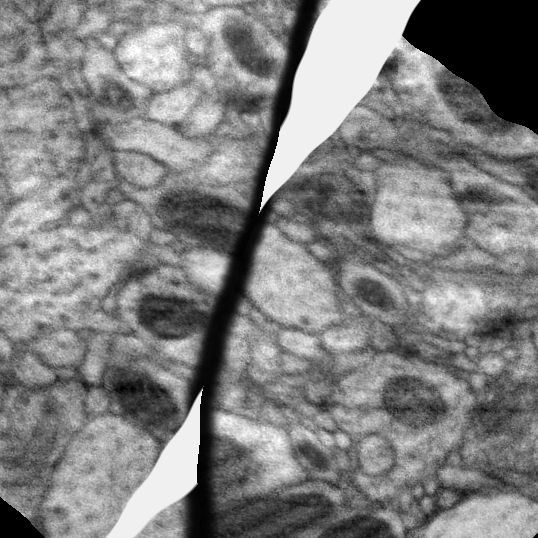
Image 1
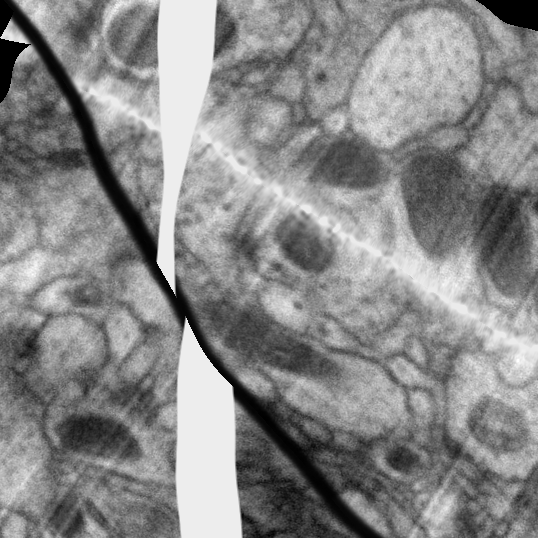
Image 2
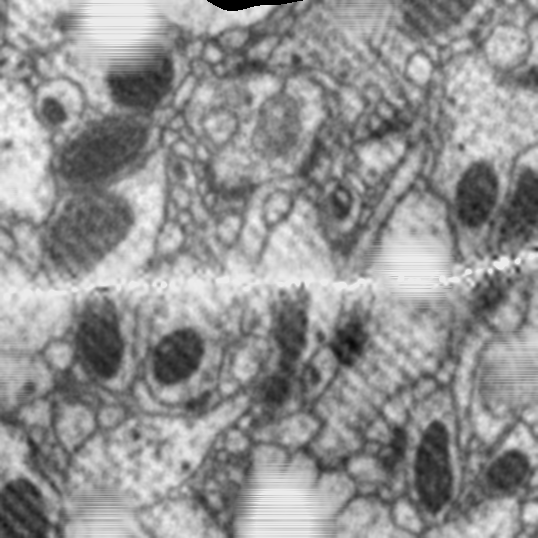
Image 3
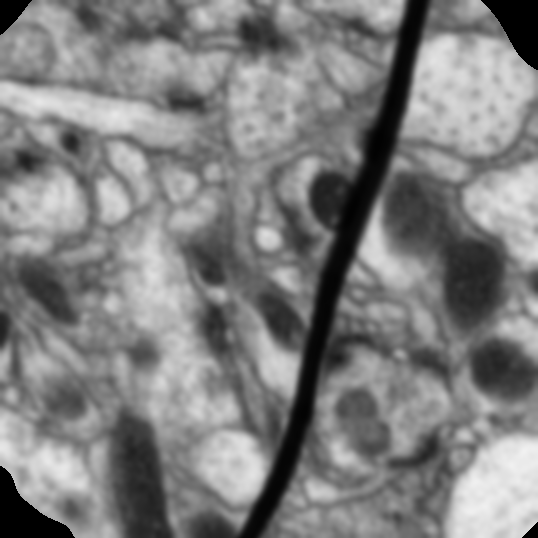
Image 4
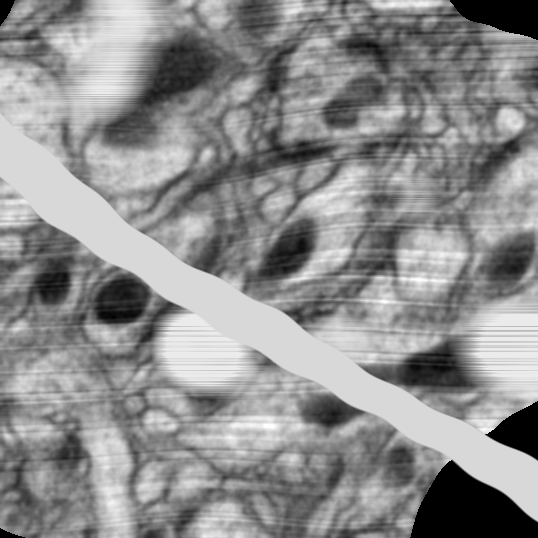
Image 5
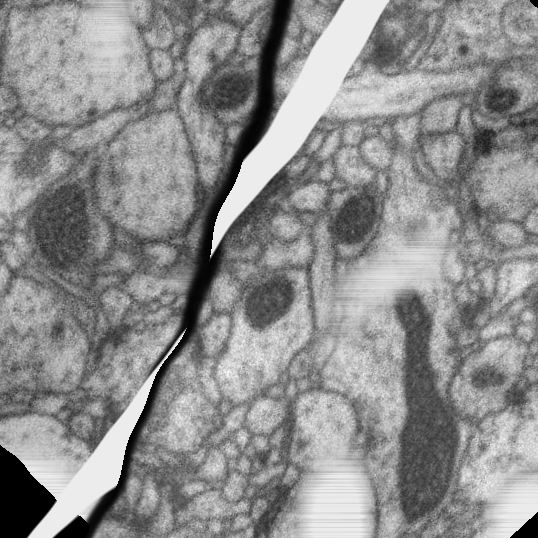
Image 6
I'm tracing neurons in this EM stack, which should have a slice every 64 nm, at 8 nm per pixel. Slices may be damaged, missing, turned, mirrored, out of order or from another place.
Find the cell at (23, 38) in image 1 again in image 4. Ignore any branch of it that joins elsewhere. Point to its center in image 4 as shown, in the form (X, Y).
(76, 46)

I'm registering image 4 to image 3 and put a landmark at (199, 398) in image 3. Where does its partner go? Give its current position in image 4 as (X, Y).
(281, 181)

